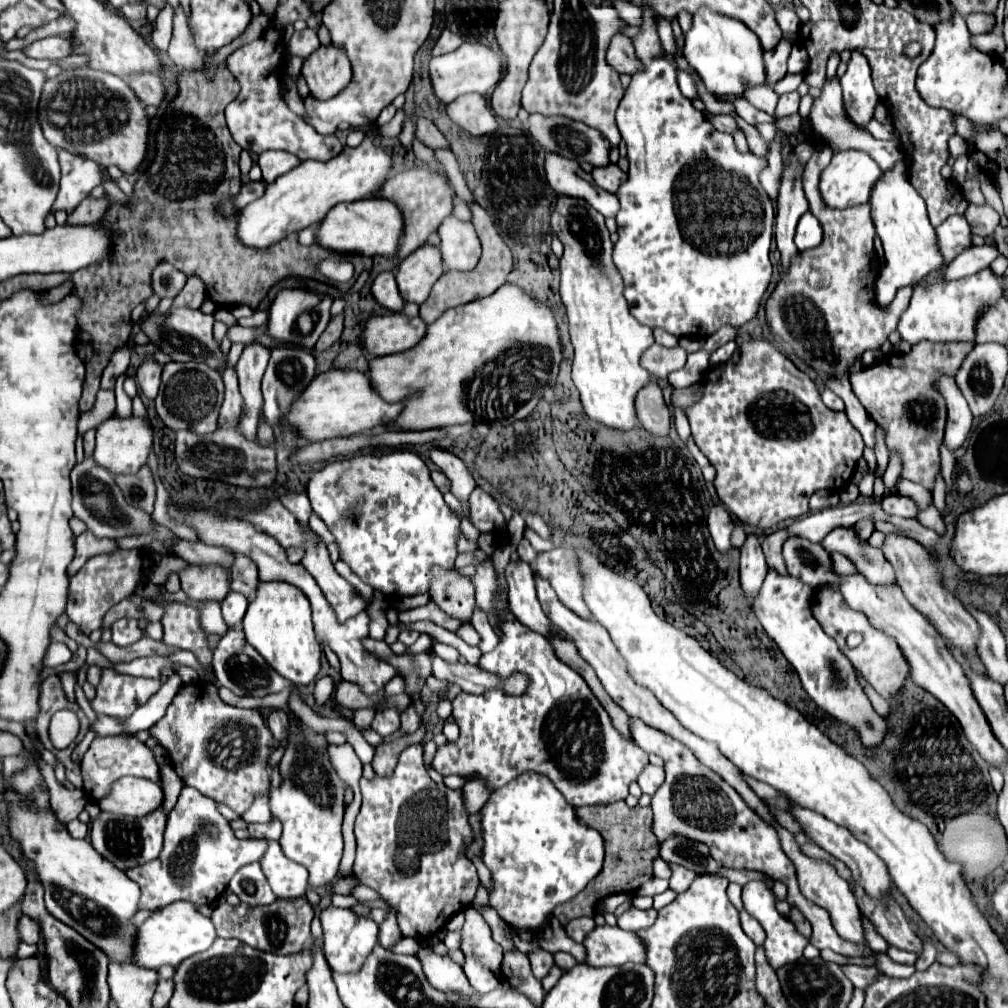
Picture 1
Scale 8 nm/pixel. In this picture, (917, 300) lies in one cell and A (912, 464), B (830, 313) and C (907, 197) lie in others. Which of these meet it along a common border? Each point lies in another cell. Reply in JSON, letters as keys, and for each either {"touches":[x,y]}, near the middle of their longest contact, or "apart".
{"A":{"touches":[943,342]},"B":{"touches":[905,309]},"C":{"touches":[929,273]}}

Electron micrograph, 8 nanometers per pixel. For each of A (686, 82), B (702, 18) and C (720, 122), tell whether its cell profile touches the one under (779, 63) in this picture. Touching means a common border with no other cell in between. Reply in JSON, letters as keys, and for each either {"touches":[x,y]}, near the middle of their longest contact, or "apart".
{"A":"apart","B":{"touches":[763,66]},"C":"apart"}

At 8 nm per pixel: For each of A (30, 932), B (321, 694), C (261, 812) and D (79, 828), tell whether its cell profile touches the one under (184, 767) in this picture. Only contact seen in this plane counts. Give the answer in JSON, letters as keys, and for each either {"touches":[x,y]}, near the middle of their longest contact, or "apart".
{"A":"apart","B":"apart","C":{"touches":[252,803]},"D":"apart"}

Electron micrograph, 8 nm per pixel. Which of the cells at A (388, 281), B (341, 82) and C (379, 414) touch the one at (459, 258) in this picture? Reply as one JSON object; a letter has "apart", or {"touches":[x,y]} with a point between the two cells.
{"A":"apart","B":"apart","C":"apart"}

